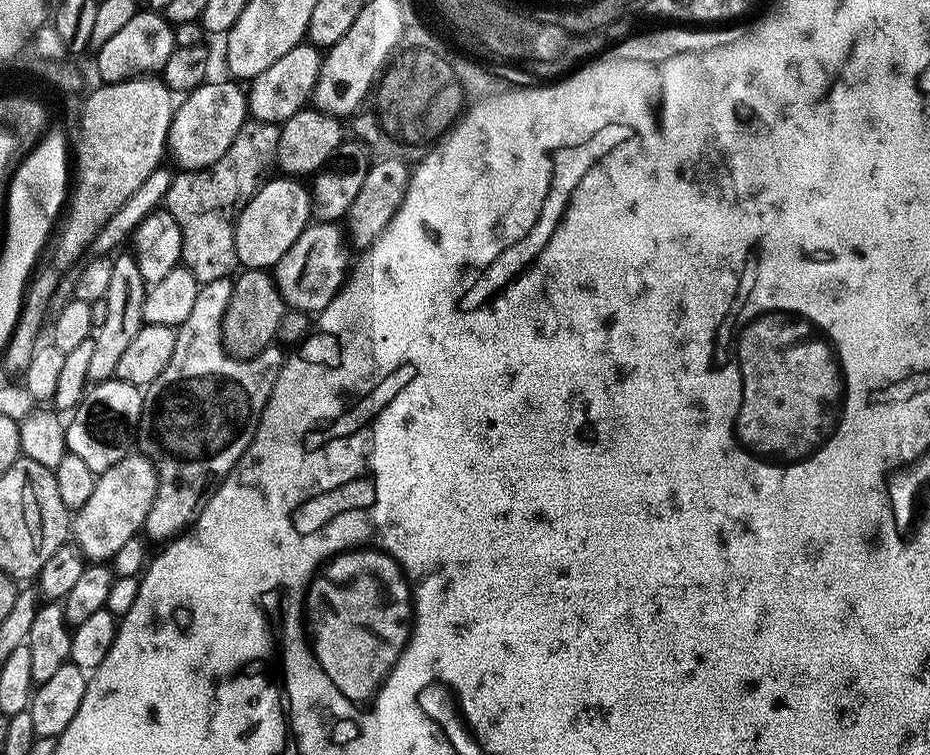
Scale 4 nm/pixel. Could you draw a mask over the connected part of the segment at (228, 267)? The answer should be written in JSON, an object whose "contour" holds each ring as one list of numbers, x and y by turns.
{"contour":[[247,119,238,130,234,142,230,142,230,150,205,168,193,168,180,170,173,175,170,182,170,190,166,190,163,207,178,222,178,230,182,234,182,250,180,258,183,267,194,274,194,278,200,283,214,282,223,276,231,277,237,271,236,258,236,220,240,217,241,210,248,205,250,198,265,183,267,174,271,168,277,167,276,155,278,154,278,138,280,137,280,125,268,124,265,120]]}

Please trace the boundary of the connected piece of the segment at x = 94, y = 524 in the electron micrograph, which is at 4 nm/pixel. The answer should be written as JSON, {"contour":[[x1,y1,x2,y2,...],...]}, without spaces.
{"contour":[[130,454,122,458,110,470,99,473,96,477,94,494,86,501,86,506,82,506,74,516,70,524,70,536,74,541,81,557,88,562,108,562,111,561,115,553,125,545,130,539,138,536,143,529,144,519,154,502,156,493,156,471,152,468,152,461,139,454]]}

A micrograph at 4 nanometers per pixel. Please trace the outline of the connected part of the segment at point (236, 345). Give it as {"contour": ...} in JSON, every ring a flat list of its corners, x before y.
{"contour":[[258,268,241,271,235,277,232,297,222,318,220,337,225,352,237,360,252,360,260,352,265,352,276,339,278,322,282,322,285,311,284,299,276,289,275,279,267,271]]}

